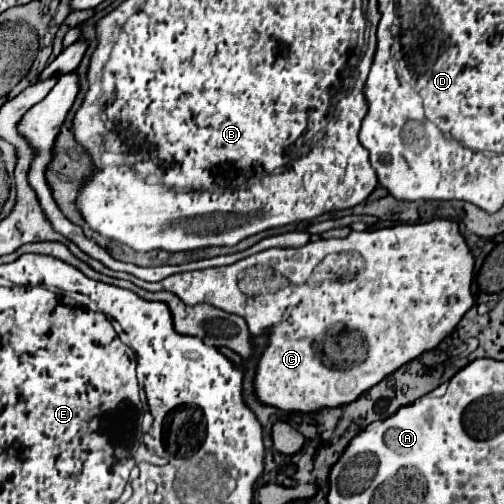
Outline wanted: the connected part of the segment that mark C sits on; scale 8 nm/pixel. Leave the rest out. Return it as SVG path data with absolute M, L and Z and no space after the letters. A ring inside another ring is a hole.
M431 220L423 224L399 224L391 228L351 232L349 238L317 240L301 248L269 248L229 266L181 272L155 284L137 278L129 280L151 292L171 290L183 300L195 298L195 304L211 304L225 312L233 312L245 319L253 337L262 335L262 330L269 334L269 344L259 360L255 376L255 392L259 400L277 406L283 412L317 412L323 406L335 408L357 400L399 366L417 358L425 350L435 348L447 334L451 334L463 314L473 306L473 264L473 254L469 252L457 222ZM331 256L337 256L339 260L335 258L329 266L321 266L325 264L325 258ZM346 329L356 330L365 338L367 358L363 362L354 364L349 363L349 359L328 356L331 350L349 348Z

